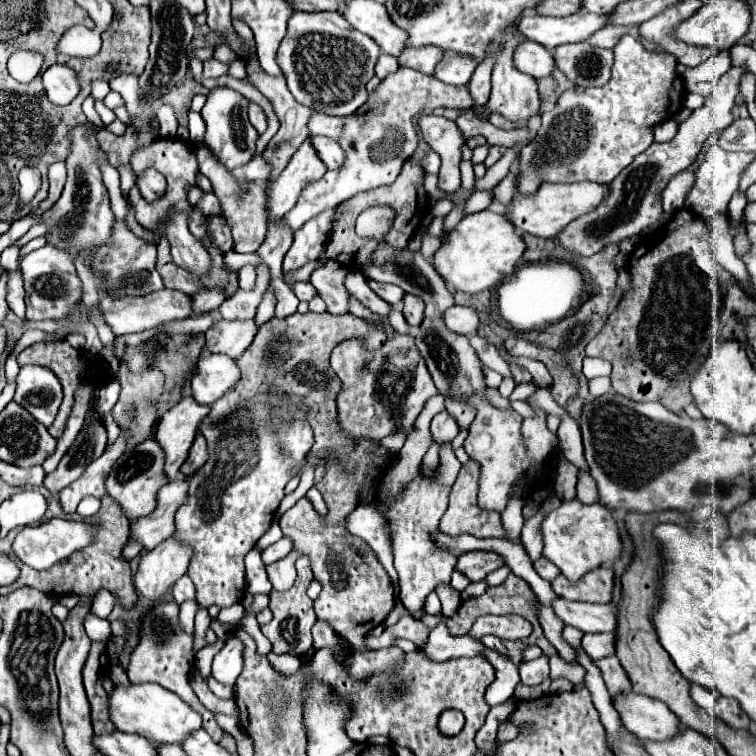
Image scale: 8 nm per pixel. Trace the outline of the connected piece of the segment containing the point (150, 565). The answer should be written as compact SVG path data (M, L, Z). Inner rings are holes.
M176 534L160 542L154 550L140 558L140 566L134 578L134 586L150 600L162 598L162 594L186 574L192 560L192 548L184 544Z

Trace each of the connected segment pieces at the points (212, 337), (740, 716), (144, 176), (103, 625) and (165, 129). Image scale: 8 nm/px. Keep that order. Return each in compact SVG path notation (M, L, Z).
M218 320L206 332L206 348L216 354L238 358L252 344L254 336L256 336L254 320L246 320L246 322Z
M718 698L718 706L716 706L716 716L720 720L724 720L726 724L730 724L732 728L748 728L750 718L748 714L744 714L738 706L738 702L732 698Z
M148 168L148 172L142 172L142 174L136 174L136 188L140 188L140 194L146 198L146 200L156 200L164 194L166 190L166 180L160 172L156 172L154 168Z
M88 612L84 618L84 626L86 626L86 634L90 636L90 640L100 640L106 642L110 636L110 622L98 618L96 614Z
M162 104L158 108L158 122L160 122L160 138L174 138L176 136L178 120L176 120L176 112L170 104Z

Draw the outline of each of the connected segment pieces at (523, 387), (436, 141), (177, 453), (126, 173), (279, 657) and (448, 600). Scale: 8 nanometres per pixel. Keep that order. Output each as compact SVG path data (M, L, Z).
M530 382L530 384L518 384L516 386L516 390L514 390L514 394L510 396L510 400L522 400L522 398L528 398L528 396L532 396L534 392L536 392L536 384L534 382Z
M422 116L418 120L424 140L432 150L436 150L442 158L440 168L440 188L442 190L456 190L460 186L460 148L464 146L466 138L456 126L456 122L440 118L440 116Z
M184 396L176 406L160 416L154 438L166 454L164 474L168 476L168 482L176 480L176 474L188 456L188 448L192 446L198 424L208 412L210 406L198 404L192 396Z
M124 166L124 168L120 168L118 170L120 172L120 190L122 190L122 194L128 193L128 190L134 186L134 176L132 176L132 170L128 168L128 166Z
M274 652L268 654L268 660L270 660L270 664L272 664L278 672L282 672L284 676L294 674L294 672L300 668L300 664L302 664L298 656L286 656L286 654L274 654Z
M438 584L435 588L442 605L442 614L452 617L460 605L460 592L454 590L450 584Z

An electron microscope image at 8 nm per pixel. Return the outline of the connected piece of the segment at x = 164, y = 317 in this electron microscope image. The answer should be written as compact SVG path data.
M164 288L160 292L150 292L148 296L124 296L118 300L114 300L112 296L102 296L98 300L98 310L102 314L102 320L112 328L114 336L124 336L124 334L144 332L148 328L154 328L170 320L182 320L192 316L192 300L184 292Z

